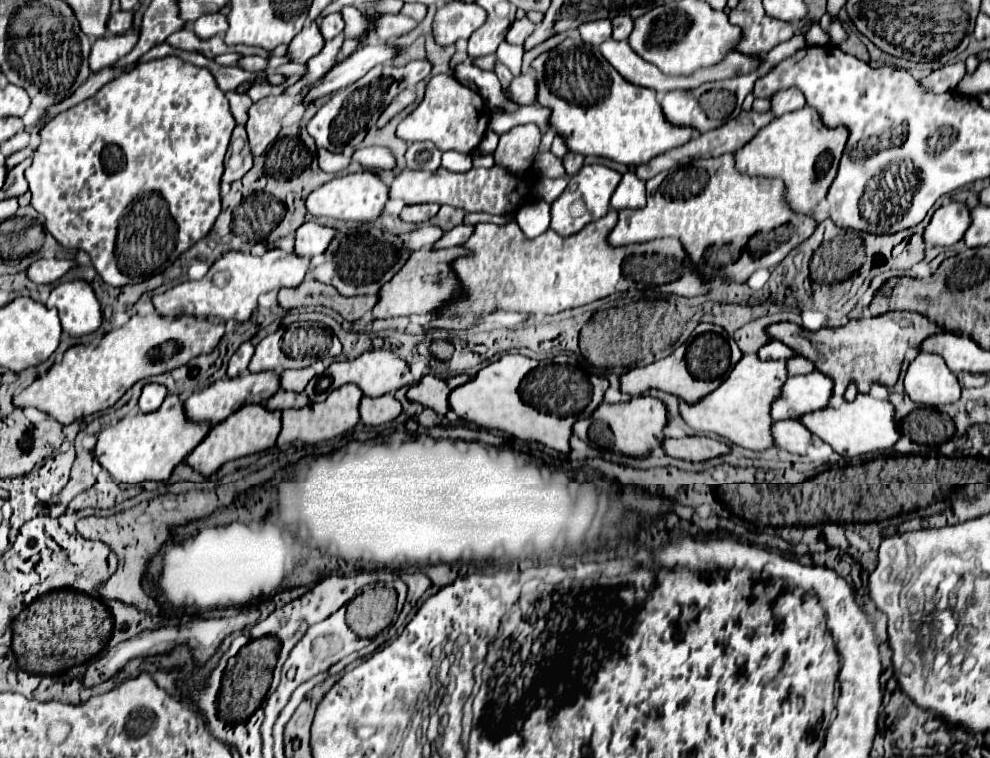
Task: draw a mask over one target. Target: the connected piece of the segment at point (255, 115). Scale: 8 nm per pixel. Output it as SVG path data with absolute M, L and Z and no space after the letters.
M271 96L255 102L249 108L249 122L247 122L247 134L249 134L249 146L253 156L263 154L263 150L277 138L281 130L283 116L293 108L291 96Z

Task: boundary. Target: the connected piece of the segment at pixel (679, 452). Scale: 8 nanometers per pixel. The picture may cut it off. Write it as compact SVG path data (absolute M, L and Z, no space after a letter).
M685 436L685 438L665 438L663 452L673 458L697 462L729 452L729 446L707 436Z

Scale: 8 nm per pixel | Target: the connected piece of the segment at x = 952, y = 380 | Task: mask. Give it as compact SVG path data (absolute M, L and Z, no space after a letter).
M919 352L907 368L905 392L917 404L943 406L959 400L961 386L939 354Z

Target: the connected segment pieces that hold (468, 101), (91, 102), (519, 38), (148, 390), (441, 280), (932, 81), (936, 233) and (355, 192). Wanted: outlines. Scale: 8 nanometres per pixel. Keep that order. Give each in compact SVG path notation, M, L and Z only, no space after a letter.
M453 74L433 76L427 84L423 102L399 124L397 136L407 142L431 140L439 150L457 150L469 154L481 140L489 122L489 106L479 94L455 80Z
M169 56L163 60L151 60L147 64L139 64L135 70L121 74L119 78L111 80L93 98L87 98L81 104L57 114L53 120L49 120L41 128L41 132L39 132L41 142L33 152L33 164L25 170L25 178L27 178L31 192L33 192L31 204L39 214L45 216L47 230L57 238L57 242L63 248L79 248L91 256L95 270L99 272L99 276L109 286L125 286L125 284L141 282L149 276L169 268L173 264L173 260L183 250L193 246L197 240L205 238L207 232L211 230L215 218L221 212L219 180L223 174L223 156L225 156L233 128L235 128L235 120L229 112L227 98L219 90L213 74L207 68L187 64L175 56Z
M521 18L521 20L515 20L507 32L507 42L509 44L523 44L523 40L535 30L535 24L527 18Z
M145 384L139 398L141 412L155 412L165 396L167 396L167 388L163 384Z
M423 248L411 252L409 260L401 266L401 270L391 278L391 282L383 284L379 290L379 302L373 306L373 318L393 318L393 316L407 316L407 314L431 314L437 310L447 298L457 292L455 274L449 268L449 262L459 258L463 248L447 248L447 250L431 250Z
M957 62L931 72L929 76L921 78L919 84L925 90L931 90L933 94L943 94L947 90L955 90L963 76L965 76L965 62Z
M947 202L935 210L931 222L923 230L923 240L929 246L953 246L969 228L969 208L959 202Z
M361 170L347 176L337 176L331 182L319 186L307 196L305 206L313 216L321 216L321 218L375 222L381 216L387 200L389 200L389 186L381 180L381 176L371 170Z

